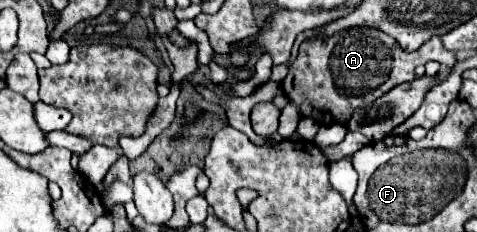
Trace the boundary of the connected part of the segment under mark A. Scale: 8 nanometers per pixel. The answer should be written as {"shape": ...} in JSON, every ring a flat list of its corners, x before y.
{"shape":[[356,26,332,36,318,36,302,42,288,76,282,80,282,90,290,102,300,106,300,100,304,98,304,102,314,106,322,124,344,122,354,108,374,102,384,92,392,90,392,86,412,82,416,78,414,68,430,60,452,68,456,64,456,52,444,50,440,36,430,38,416,52,404,52,398,42,382,30]]}

